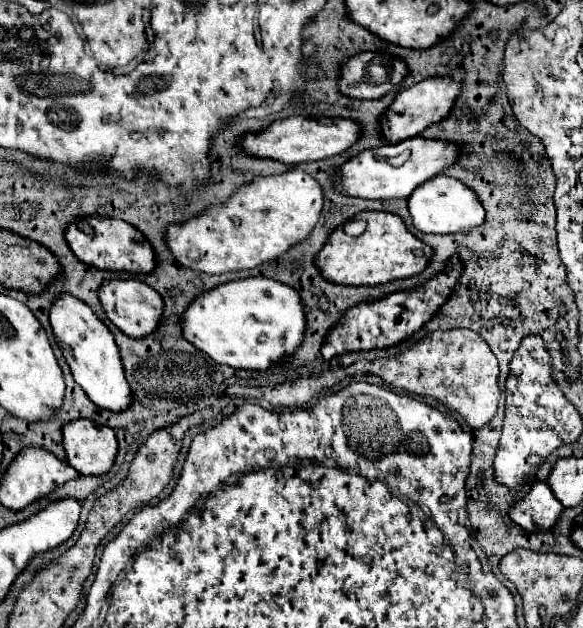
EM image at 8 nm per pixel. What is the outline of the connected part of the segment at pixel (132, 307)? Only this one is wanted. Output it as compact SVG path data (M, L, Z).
M115 279L115 281L107 281L103 283L103 287L99 289L99 299L101 299L101 305L107 313L107 317L129 337L133 339L145 339L147 335L155 333L157 327L159 327L159 321L163 317L163 299L161 295L147 287L143 281L137 281L137 279L127 279L127 281L121 281L121 279Z

